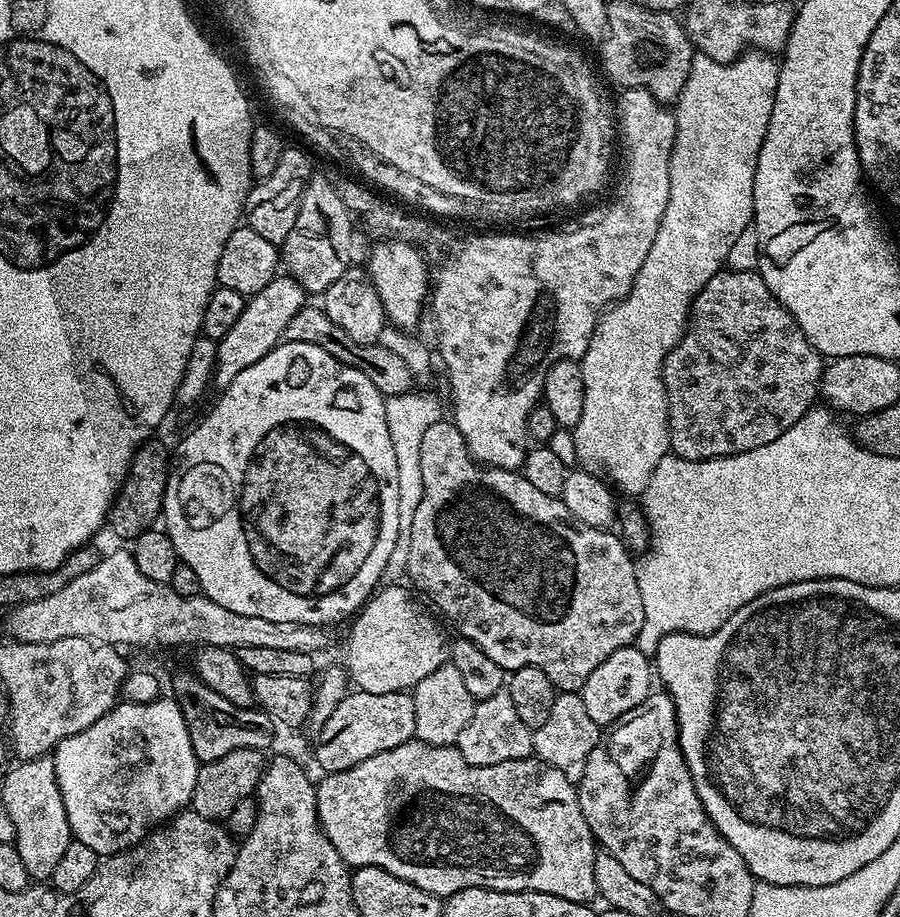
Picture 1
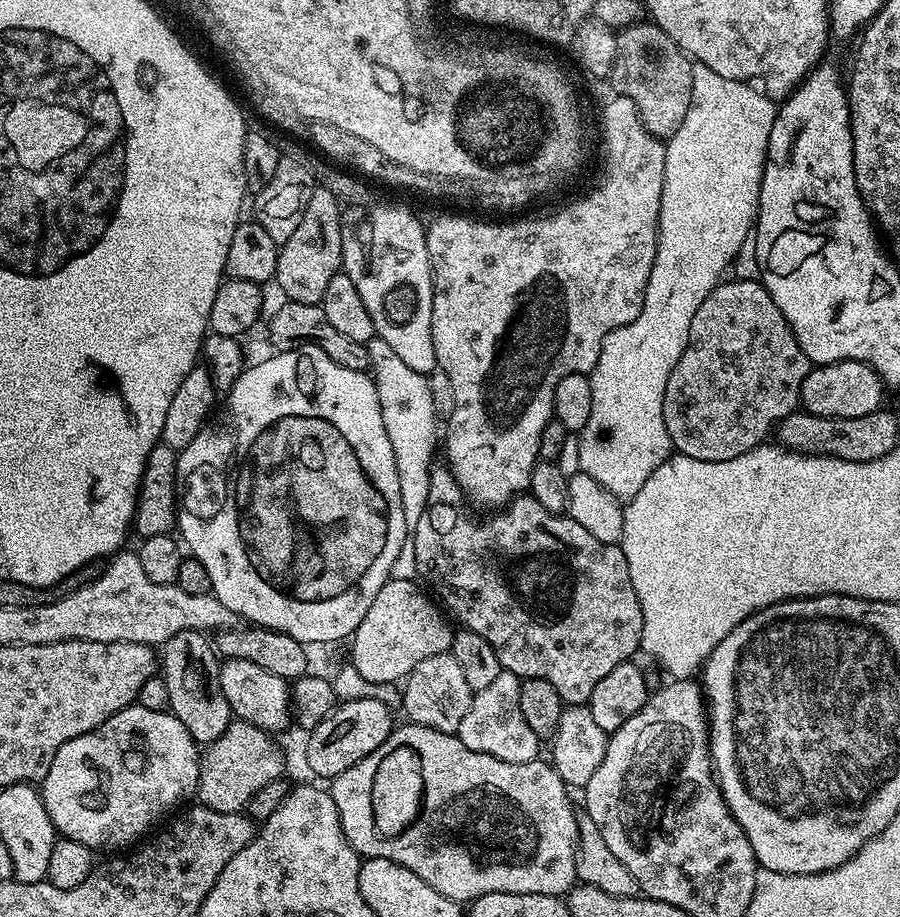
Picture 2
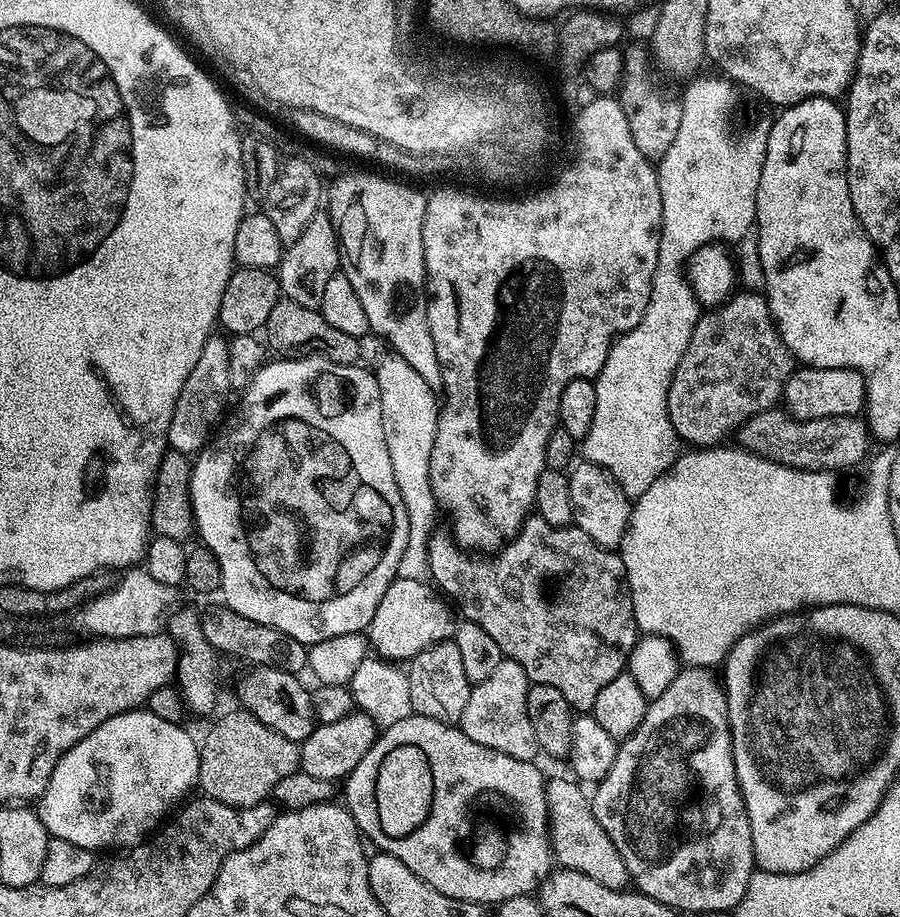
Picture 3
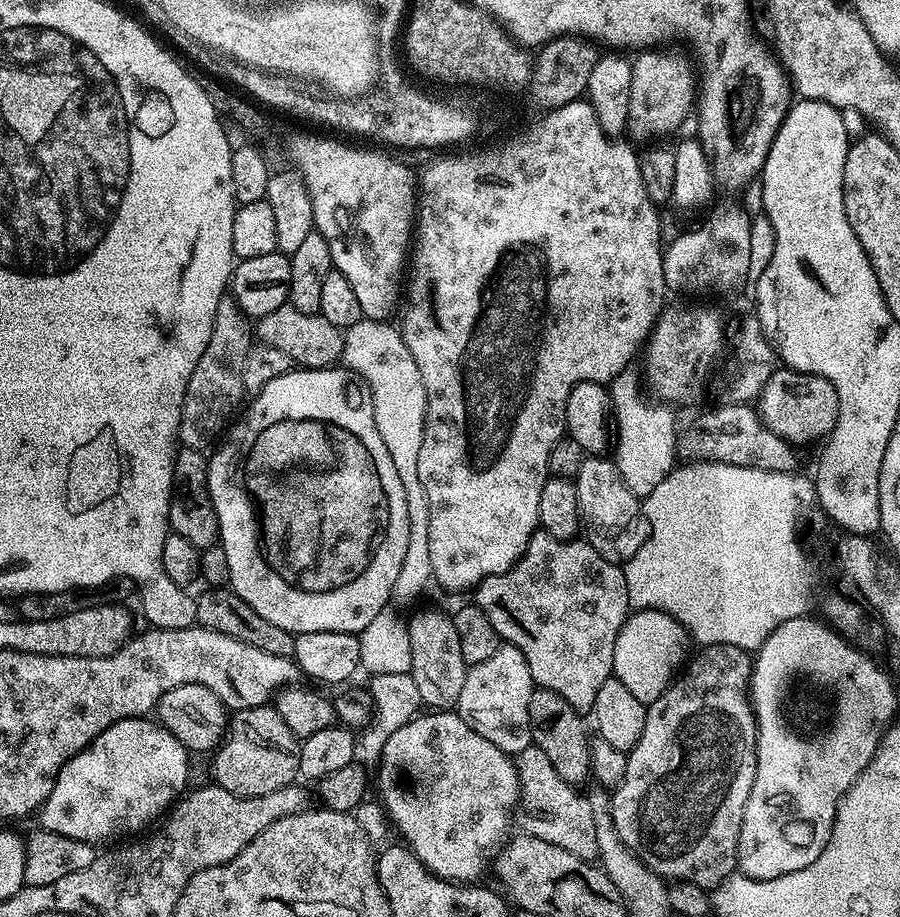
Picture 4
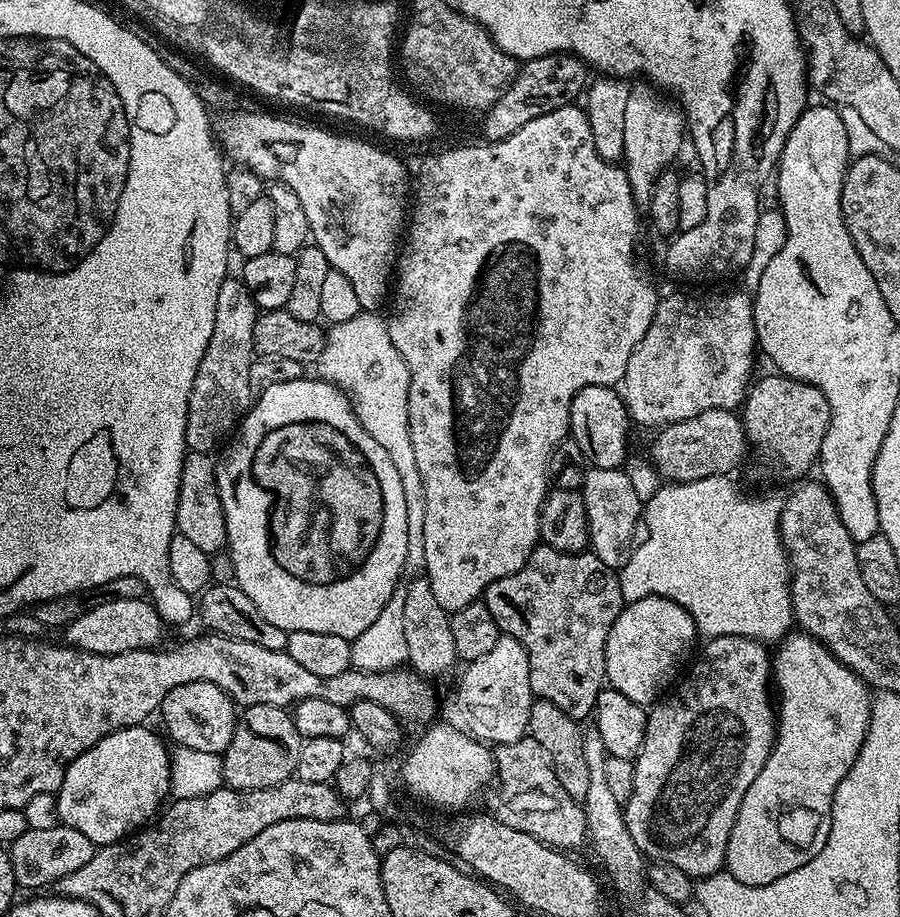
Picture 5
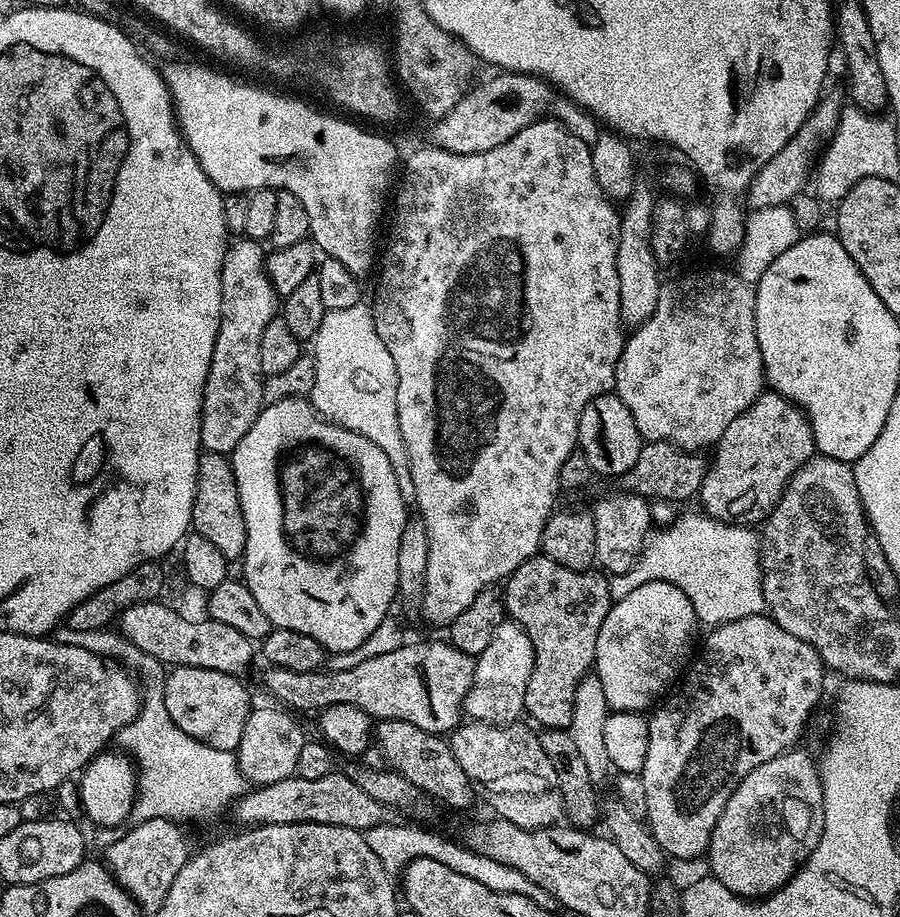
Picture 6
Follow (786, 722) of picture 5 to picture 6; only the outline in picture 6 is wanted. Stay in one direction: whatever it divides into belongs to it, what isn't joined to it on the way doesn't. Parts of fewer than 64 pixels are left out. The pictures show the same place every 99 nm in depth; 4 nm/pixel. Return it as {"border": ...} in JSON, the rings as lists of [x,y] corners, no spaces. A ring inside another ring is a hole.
{"border":[[[789,750],[781,756],[770,758],[770,762],[762,762],[730,794],[730,802],[726,802],[726,810],[722,810],[722,818],[718,818],[718,826],[714,826],[714,834],[708,843],[706,861],[711,875],[716,877],[726,890],[744,900],[758,900],[778,891],[789,878],[799,870],[806,858],[818,846],[822,838],[824,825],[824,803],[822,802],[822,782],[817,761],[812,760],[804,752]]]}

